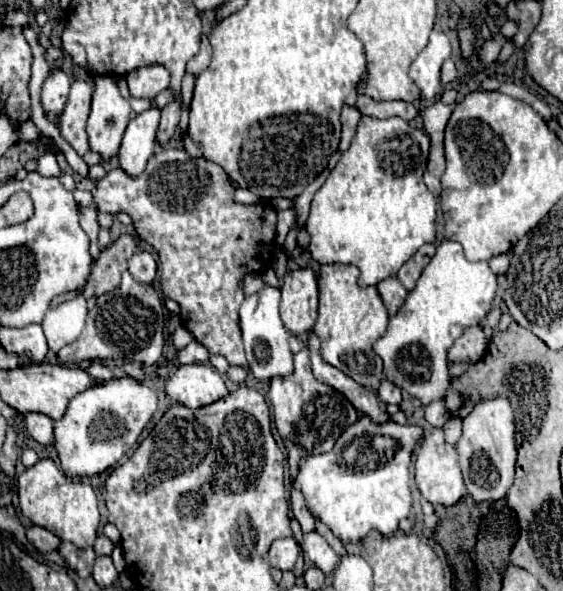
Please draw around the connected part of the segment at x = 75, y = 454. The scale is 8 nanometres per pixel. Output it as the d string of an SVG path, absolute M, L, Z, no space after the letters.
M125 376L99 382L77 394L61 420L55 422L55 448L61 468L71 478L95 476L115 466L129 450L137 448L139 434L157 410L157 394L141 382Z

